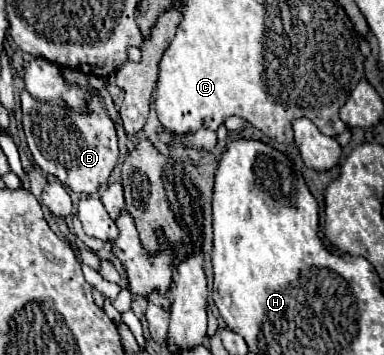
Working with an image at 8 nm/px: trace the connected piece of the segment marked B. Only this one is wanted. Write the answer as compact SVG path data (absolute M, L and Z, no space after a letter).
M27 90L21 92L23 108L23 130L27 146L33 154L35 164L45 172L61 180L69 190L77 194L95 194L107 184L113 168L117 166L117 132L115 124L105 112L101 96L95 96L89 104L89 114L75 114L61 106L39 102L31 98Z

